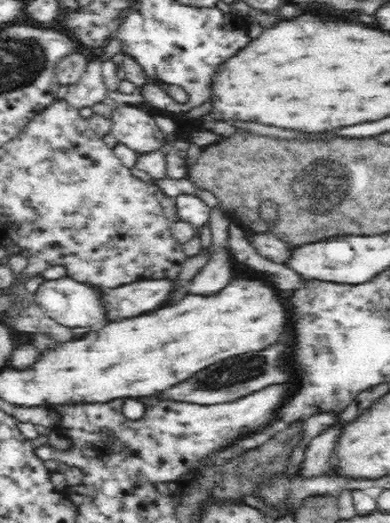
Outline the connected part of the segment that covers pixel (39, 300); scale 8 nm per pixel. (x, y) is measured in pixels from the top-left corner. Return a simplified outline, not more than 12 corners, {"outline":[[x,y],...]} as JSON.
{"outline":[[44,280],[34,302],[63,326],[106,322],[99,289]]}

